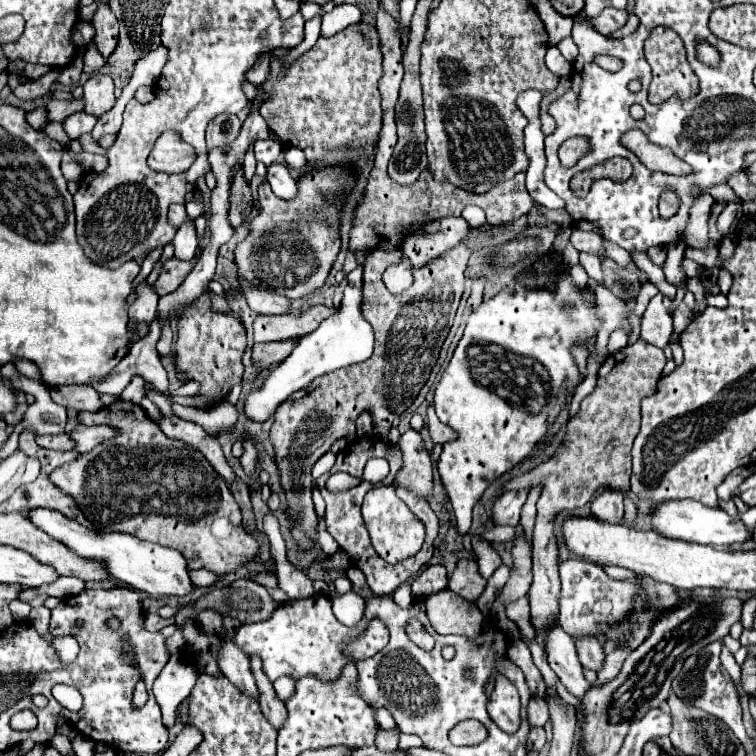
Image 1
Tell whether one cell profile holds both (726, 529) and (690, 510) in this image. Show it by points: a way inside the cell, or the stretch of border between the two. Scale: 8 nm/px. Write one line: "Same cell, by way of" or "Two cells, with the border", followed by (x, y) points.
Same cell, by way of (708, 525)

